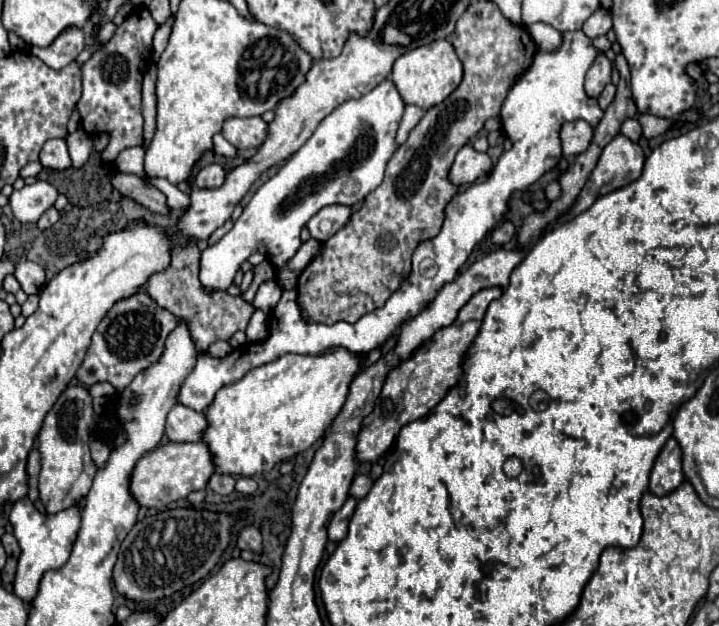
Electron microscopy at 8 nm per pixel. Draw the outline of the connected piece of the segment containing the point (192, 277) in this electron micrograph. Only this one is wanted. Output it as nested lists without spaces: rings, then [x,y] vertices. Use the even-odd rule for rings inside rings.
[[[195,241],[177,243],[171,249],[171,263],[165,271],[159,271],[147,279],[143,285],[143,291],[163,309],[171,311],[177,319],[187,323],[189,335],[195,343],[195,349],[199,353],[205,353],[207,347],[219,339],[231,339],[235,331],[245,331],[251,315],[255,313],[255,307],[241,297],[229,295],[221,289],[207,289],[199,281],[199,261],[201,261],[201,249]]]

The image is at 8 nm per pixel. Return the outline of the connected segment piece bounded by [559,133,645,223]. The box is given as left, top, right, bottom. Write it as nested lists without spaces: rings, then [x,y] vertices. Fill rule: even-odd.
[[[619,133],[619,135],[603,149],[603,153],[601,153],[601,157],[599,157],[599,161],[597,161],[597,167],[593,169],[587,185],[583,187],[583,191],[581,191],[575,207],[573,207],[565,217],[561,217],[559,223],[565,223],[567,219],[571,219],[571,217],[579,215],[581,211],[589,209],[589,207],[595,203],[595,199],[601,197],[603,193],[611,193],[611,191],[615,191],[615,189],[621,189],[623,185],[629,185],[631,181],[637,181],[637,179],[641,177],[643,163],[645,163],[645,155],[643,155],[643,149],[639,147],[639,143],[633,143],[631,139],[627,139],[625,135]]]

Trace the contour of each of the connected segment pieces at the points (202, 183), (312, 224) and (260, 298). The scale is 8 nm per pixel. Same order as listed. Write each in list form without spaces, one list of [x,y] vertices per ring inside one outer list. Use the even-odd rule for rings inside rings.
[[[207,165],[195,177],[195,185],[199,189],[217,189],[223,185],[223,181],[225,181],[225,171],[221,165]]]
[[[329,205],[323,207],[317,215],[313,215],[307,223],[307,229],[313,239],[327,241],[333,233],[337,233],[351,217],[351,209],[345,205]]]
[[[263,283],[253,299],[253,305],[265,313],[271,313],[271,309],[275,309],[275,305],[279,303],[281,297],[281,289],[277,283]]]

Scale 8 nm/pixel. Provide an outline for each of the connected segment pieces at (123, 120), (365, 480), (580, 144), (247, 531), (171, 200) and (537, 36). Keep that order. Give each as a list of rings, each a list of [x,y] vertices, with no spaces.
[[[141,7],[115,29],[115,35],[99,51],[95,51],[85,65],[81,65],[83,97],[79,99],[77,109],[81,113],[81,125],[89,135],[109,135],[109,145],[101,153],[103,161],[115,161],[115,157],[125,147],[143,143],[141,81],[147,67],[147,55],[151,51],[155,29],[155,19],[145,7]]]
[[[357,475],[357,477],[353,479],[353,485],[351,485],[349,495],[355,497],[355,499],[363,499],[363,497],[369,493],[371,485],[373,485],[373,479],[371,479],[369,475]]]
[[[573,121],[563,125],[561,129],[561,143],[563,143],[563,157],[565,159],[575,159],[579,153],[583,153],[587,149],[587,145],[591,145],[591,137],[593,137],[593,127],[587,121]]]
[[[243,527],[239,537],[237,537],[237,547],[239,549],[249,549],[253,553],[261,553],[263,551],[263,543],[261,543],[261,531],[257,527]]]
[[[157,179],[157,181],[151,181],[165,197],[167,197],[167,203],[169,207],[177,209],[177,211],[185,211],[187,205],[191,205],[191,199],[187,193],[179,191],[175,185],[171,185],[167,179]]]
[[[535,23],[527,27],[529,35],[533,37],[533,41],[539,45],[541,51],[553,51],[561,45],[561,33],[557,29],[553,29],[547,23]]]

